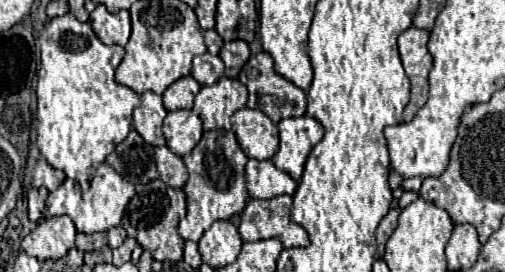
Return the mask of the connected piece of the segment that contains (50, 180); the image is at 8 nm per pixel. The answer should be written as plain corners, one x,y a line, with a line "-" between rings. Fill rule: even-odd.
44,157
38,159
36,169
34,169
34,179
32,179
34,187
46,187
48,191
54,191
64,179
66,179
66,175
62,171
58,171
58,169
50,167

